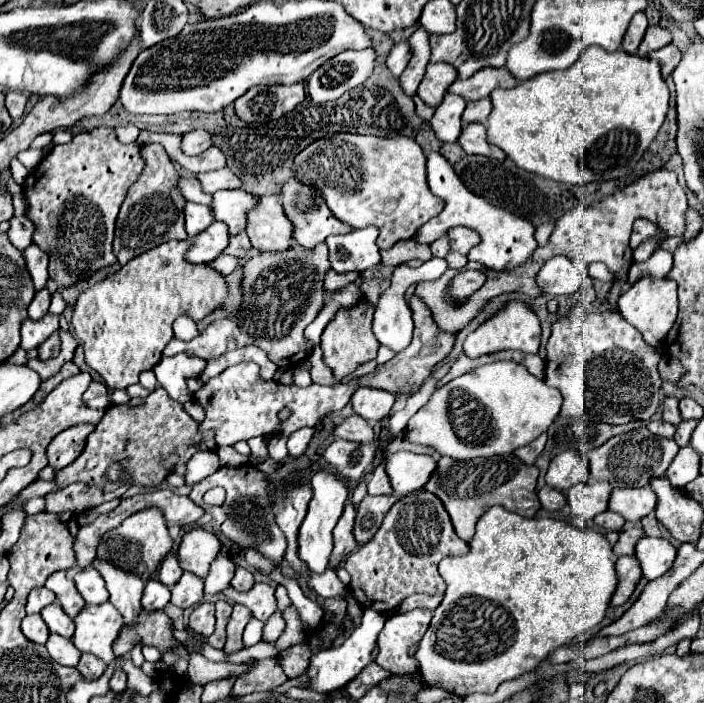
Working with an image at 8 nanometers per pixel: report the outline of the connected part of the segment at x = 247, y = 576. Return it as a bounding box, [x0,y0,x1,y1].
[230,567,254,591]

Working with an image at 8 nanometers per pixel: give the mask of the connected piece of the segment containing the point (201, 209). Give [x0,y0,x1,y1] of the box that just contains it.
[184,203,214,237]

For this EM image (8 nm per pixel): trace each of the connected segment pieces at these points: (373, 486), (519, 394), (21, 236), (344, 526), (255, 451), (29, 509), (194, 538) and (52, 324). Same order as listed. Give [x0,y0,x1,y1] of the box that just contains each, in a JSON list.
[[368,461,392,495],[408,361,562,459],[6,215,34,251],[328,505,358,569],[247,437,268,458],[22,497,44,515],[178,527,220,577],[20,313,60,351]]

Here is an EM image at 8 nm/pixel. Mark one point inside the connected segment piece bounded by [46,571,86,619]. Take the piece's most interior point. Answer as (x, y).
(59, 583)

